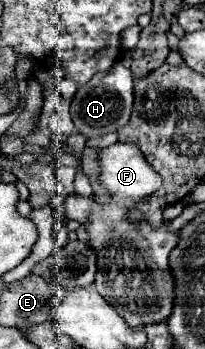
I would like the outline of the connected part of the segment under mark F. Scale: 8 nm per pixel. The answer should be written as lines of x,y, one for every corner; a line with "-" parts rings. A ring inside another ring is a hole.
117,142
99,150
99,182
111,196
107,204
99,204
93,196
69,194
65,200
67,220
77,220
89,234
89,246
97,256
95,288
115,308
129,326
157,324
171,316
175,302
175,280
171,276
169,252
177,246
179,234
169,232
167,224
153,228
145,220
133,226
125,220
129,210
135,210
139,202
145,202
163,184
161,176
143,158
137,144

